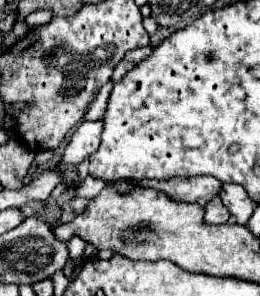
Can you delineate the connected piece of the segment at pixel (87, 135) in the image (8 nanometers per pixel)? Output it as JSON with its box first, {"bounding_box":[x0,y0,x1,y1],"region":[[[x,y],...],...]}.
{"bounding_box":[59,120,103,176],"region":[[[85,120],[71,136],[71,142],[67,144],[61,160],[59,160],[59,168],[61,168],[61,176],[65,174],[65,170],[69,166],[79,166],[85,158],[89,158],[93,152],[97,152],[99,142],[101,142],[101,130],[103,130],[103,122],[89,122]]]}

